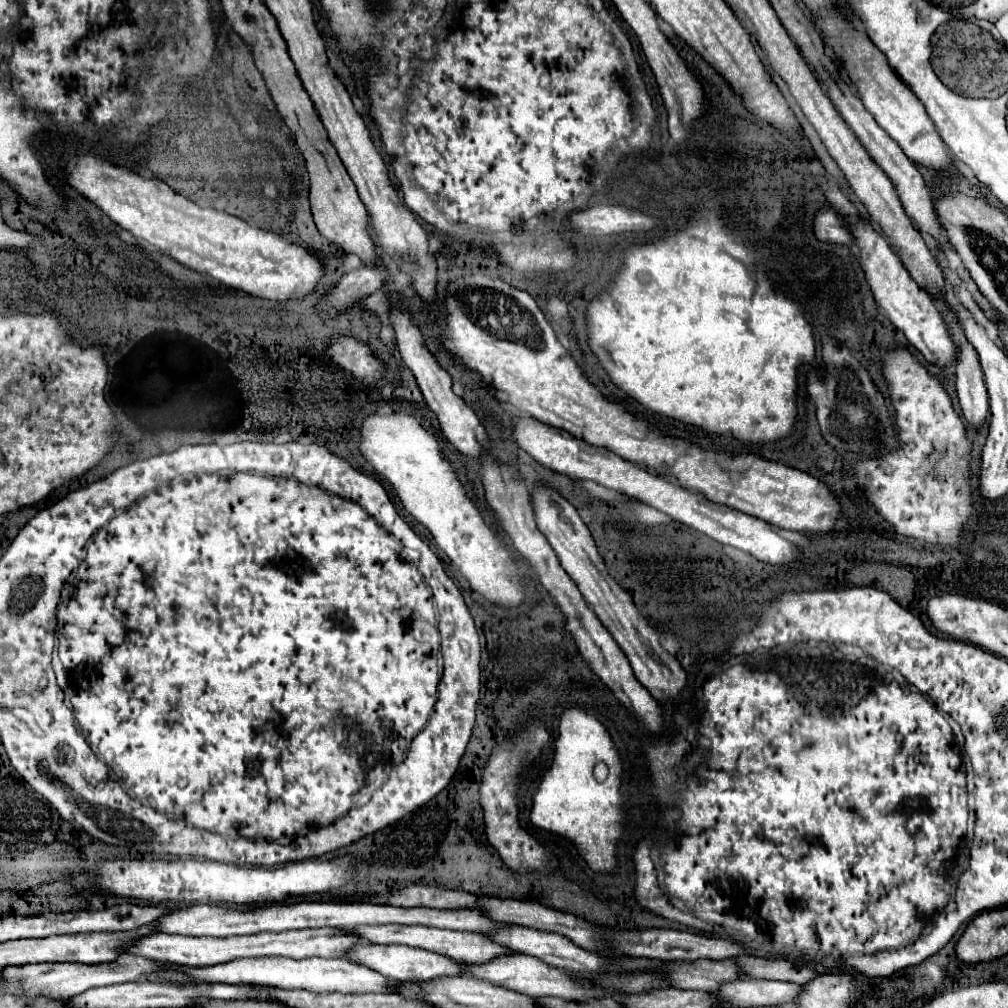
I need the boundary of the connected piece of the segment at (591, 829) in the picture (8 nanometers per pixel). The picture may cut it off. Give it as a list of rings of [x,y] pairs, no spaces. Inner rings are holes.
[[[568,708],[560,716],[560,734],[556,740],[556,754],[550,770],[544,774],[530,820],[534,826],[560,834],[576,842],[584,860],[596,872],[612,872],[616,868],[616,842],[622,836],[622,820],[626,818],[624,800],[620,794],[620,756],[604,726],[580,708]],[[604,762],[608,766],[606,782],[596,782],[594,766]]]

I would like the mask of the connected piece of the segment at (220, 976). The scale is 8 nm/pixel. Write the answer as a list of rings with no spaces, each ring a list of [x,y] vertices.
[[[244,958],[244,960],[230,960],[224,964],[208,966],[208,968],[186,968],[180,966],[180,970],[188,970],[188,974],[194,974],[194,978],[207,982],[226,982],[226,984],[240,984],[240,982],[258,982],[274,988],[290,988],[290,990],[308,990],[316,994],[394,994],[402,986],[402,982],[394,978],[384,978],[376,970],[370,970],[366,966],[358,966],[348,962],[346,958],[338,960],[324,960],[324,958],[308,958],[308,960],[292,960],[292,958]]]

